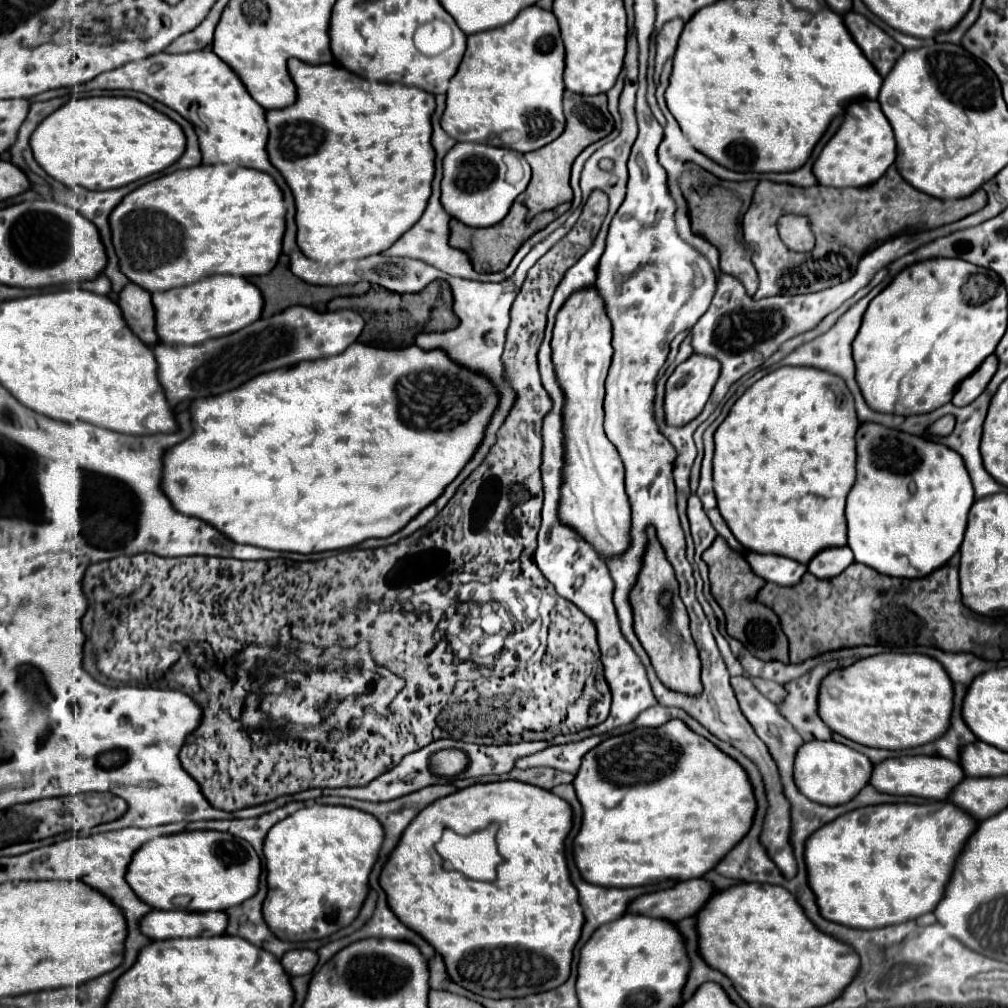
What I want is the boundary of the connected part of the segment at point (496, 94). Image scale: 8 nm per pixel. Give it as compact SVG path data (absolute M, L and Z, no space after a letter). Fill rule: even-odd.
M539 6L525 8L515 20L505 26L477 32L467 36L467 50L461 60L457 74L451 78L447 90L447 108L441 118L441 126L451 138L459 142L479 142L489 146L503 146L517 150L521 154L539 150L545 144L553 142L565 130L563 114L563 70L565 70L565 48L559 34L559 24L553 12L547 12ZM509 130L519 130L521 140L503 144L501 134Z

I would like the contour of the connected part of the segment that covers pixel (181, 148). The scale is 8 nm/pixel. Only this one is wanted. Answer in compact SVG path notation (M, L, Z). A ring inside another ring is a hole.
M127 96L69 100L47 116L31 136L31 150L41 168L69 188L121 188L169 168L185 152L185 132L169 116Z

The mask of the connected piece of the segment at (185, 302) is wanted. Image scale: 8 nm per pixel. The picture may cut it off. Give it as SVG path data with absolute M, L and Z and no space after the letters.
M215 274L201 282L171 288L153 294L157 334L163 344L201 344L209 338L219 338L249 326L259 320L263 310L261 290L243 276Z

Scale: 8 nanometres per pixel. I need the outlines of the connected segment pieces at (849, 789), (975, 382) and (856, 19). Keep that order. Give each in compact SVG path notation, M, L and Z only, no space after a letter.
M813 740L813 742L805 742L795 758L795 784L797 788L813 802L817 804L827 804L827 806L837 806L843 802L849 802L851 798L855 798L861 788L869 782L871 778L871 768L873 762L845 746L839 742L821 742L821 740Z
M991 354L969 378L965 378L959 384L959 388L957 388L957 392L955 392L955 396L953 396L951 402L955 406L967 406L967 404L971 404L985 390L987 382L995 374L995 370L997 370L997 360L995 360L995 354Z
M857 12L845 14L843 20L845 20L845 26L849 28L853 40L859 44L859 48L867 56L867 60L885 78L891 72L891 68L895 66L897 58L905 52L905 48L901 44L897 46L889 34L885 34L875 24L867 22L867 18Z

